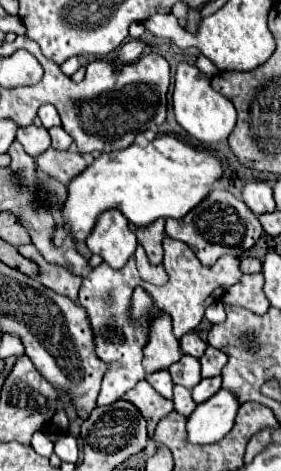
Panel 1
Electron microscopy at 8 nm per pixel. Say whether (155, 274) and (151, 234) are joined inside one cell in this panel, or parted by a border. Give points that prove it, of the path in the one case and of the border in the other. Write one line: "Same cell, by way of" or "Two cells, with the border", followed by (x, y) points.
Two cells, with the border (137, 244), (140, 244), (142, 245), (142, 247), (144, 247), (146, 255), (150, 260), (150, 263), (153, 263), (154, 265), (163, 264)

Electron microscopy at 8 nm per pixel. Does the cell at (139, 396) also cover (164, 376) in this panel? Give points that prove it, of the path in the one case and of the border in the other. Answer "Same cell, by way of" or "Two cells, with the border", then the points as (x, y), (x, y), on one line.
Two cells, with the border (145, 380), (148, 381), (148, 383), (150, 383), (150, 385), (160, 395), (162, 395), (162, 397), (172, 400)

